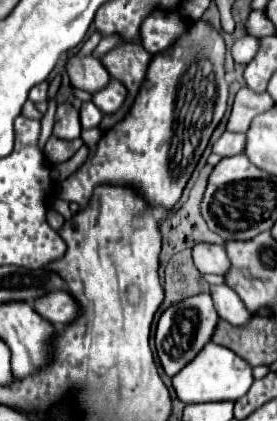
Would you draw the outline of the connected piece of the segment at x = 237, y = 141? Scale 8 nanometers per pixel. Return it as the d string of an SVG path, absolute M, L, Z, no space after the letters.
M225 132L225 134L213 144L213 152L219 154L221 158L241 154L243 148L245 148L245 134L233 134L233 132Z

